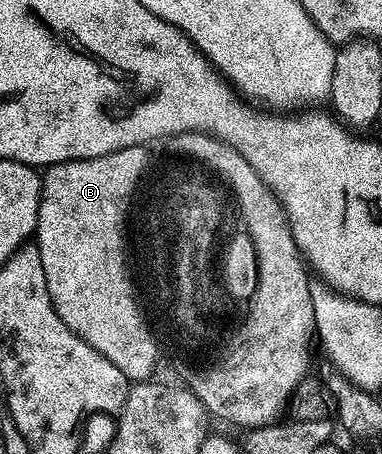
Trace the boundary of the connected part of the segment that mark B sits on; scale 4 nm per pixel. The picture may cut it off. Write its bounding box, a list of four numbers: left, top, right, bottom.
[36,146,160,380]

